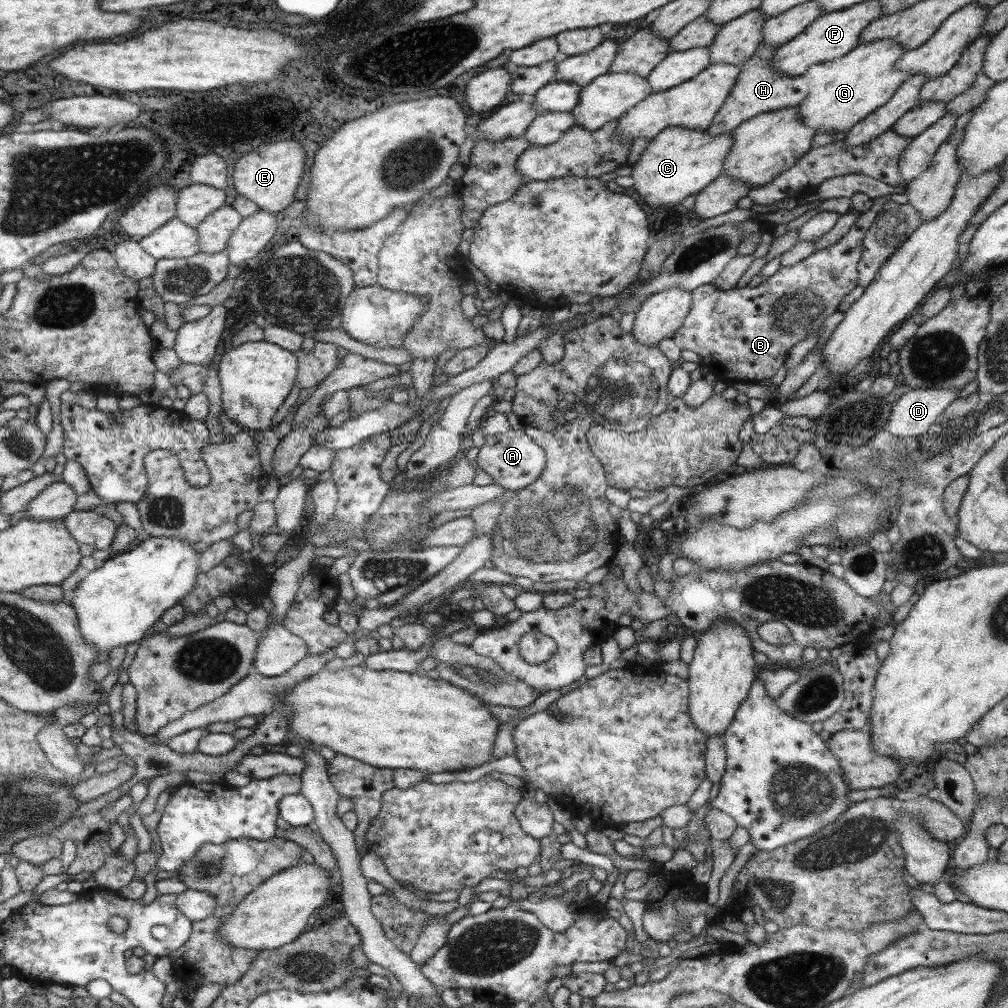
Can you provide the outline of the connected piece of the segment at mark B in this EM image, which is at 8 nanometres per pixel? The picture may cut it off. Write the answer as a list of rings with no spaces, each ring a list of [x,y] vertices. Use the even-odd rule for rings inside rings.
[[[890,195],[877,198],[872,208],[859,216],[852,229],[837,244],[812,253],[795,266],[781,267],[756,287],[750,288],[747,285],[744,288],[736,286],[731,290],[719,290],[708,284],[696,288],[692,291],[693,308],[677,335],[672,338],[676,347],[680,348],[680,351],[689,350],[696,353],[702,360],[702,365],[720,381],[758,383],[760,380],[772,378],[777,370],[784,366],[788,351],[802,340],[812,337],[812,334],[820,334],[820,328],[826,318],[830,318],[838,310],[844,296],[858,286],[856,280],[859,270],[856,270],[856,264],[859,264],[865,252],[865,236],[873,227],[874,219],[878,217],[882,206],[890,200]]]

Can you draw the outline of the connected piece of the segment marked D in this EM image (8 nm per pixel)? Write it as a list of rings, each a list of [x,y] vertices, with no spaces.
[[[911,388],[894,403],[884,433],[905,439],[929,433],[960,392],[960,388]]]

